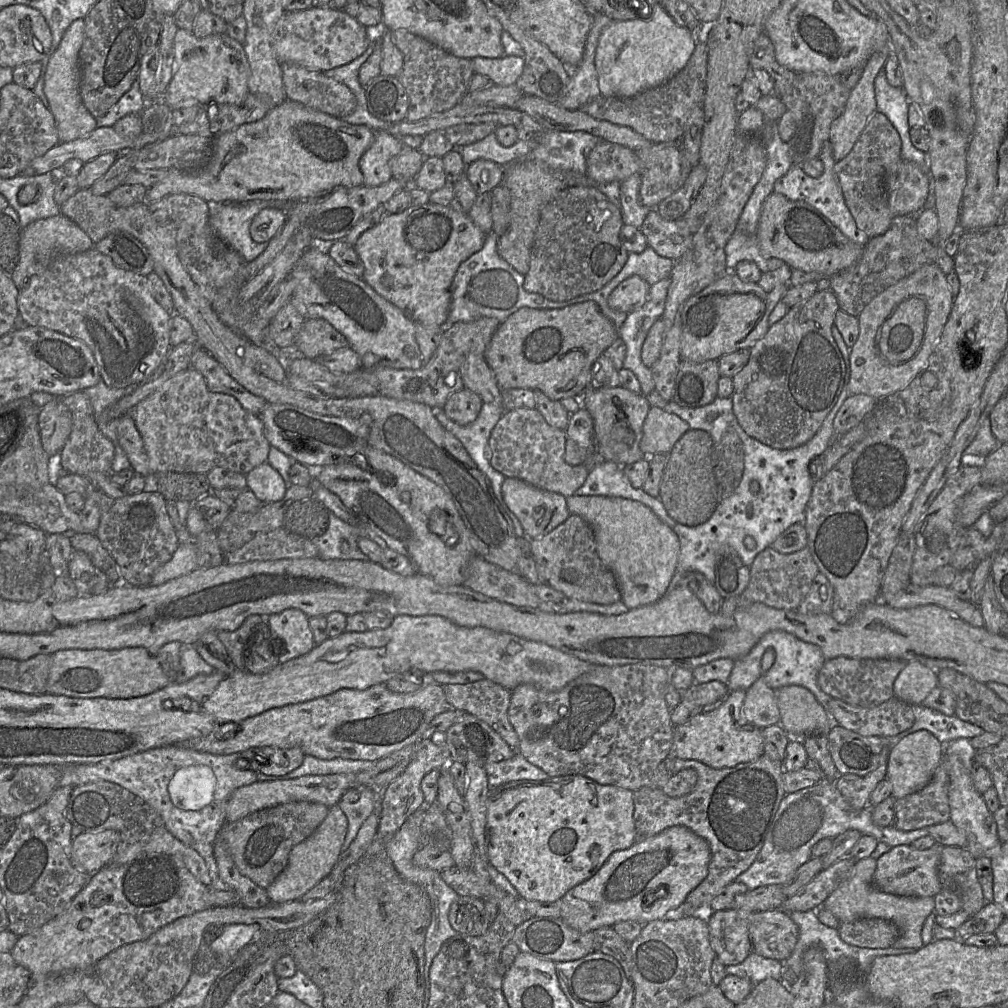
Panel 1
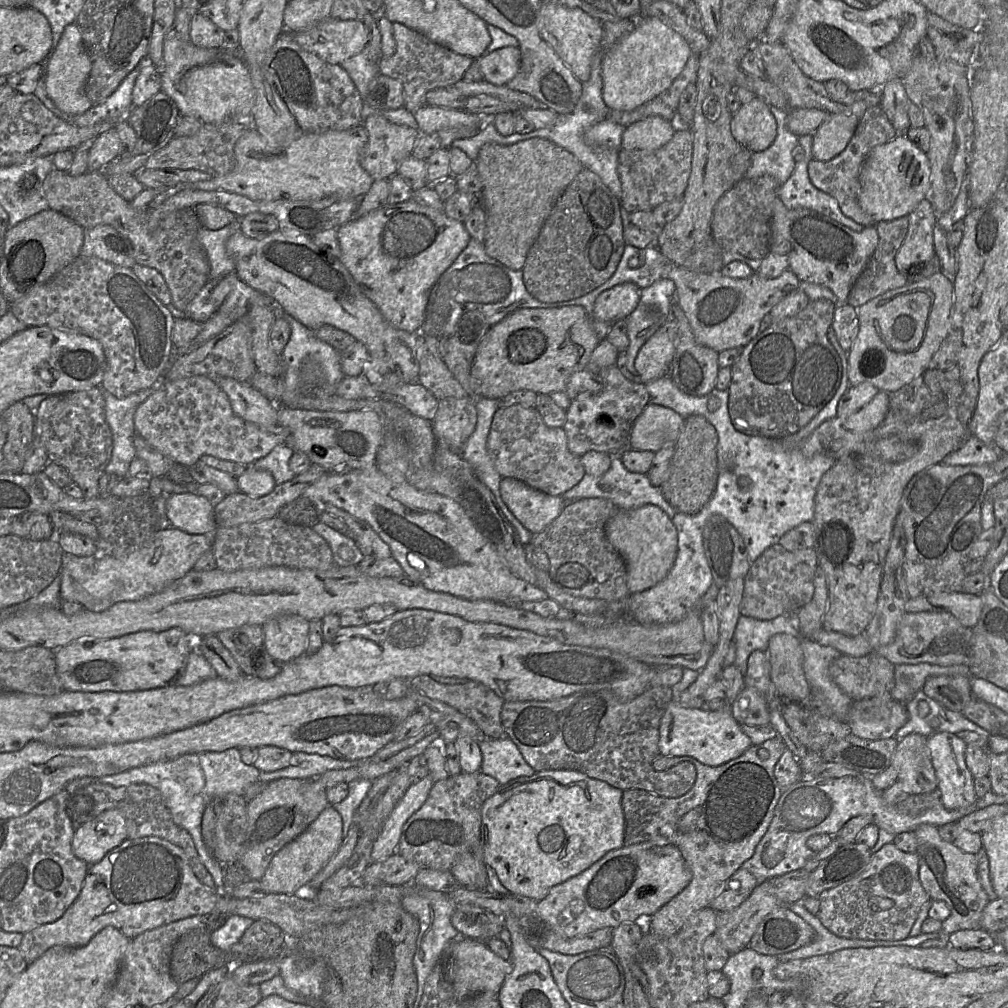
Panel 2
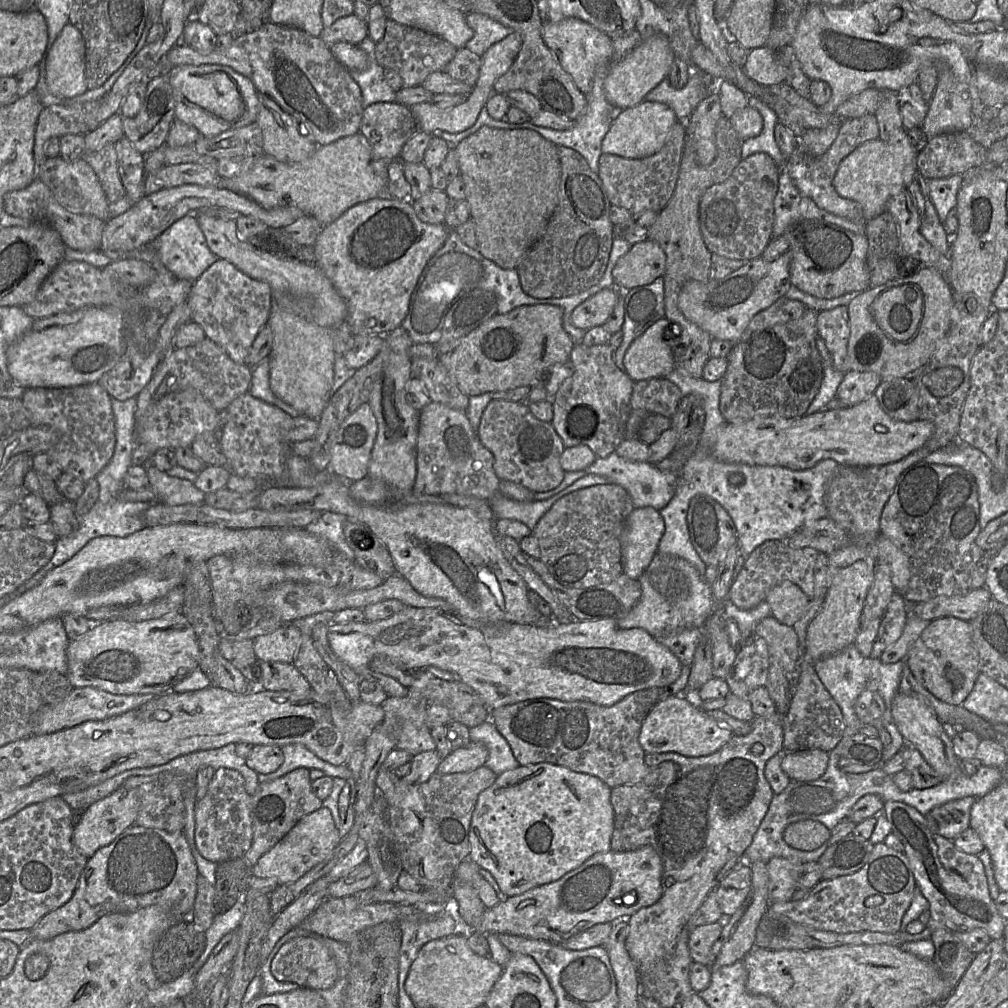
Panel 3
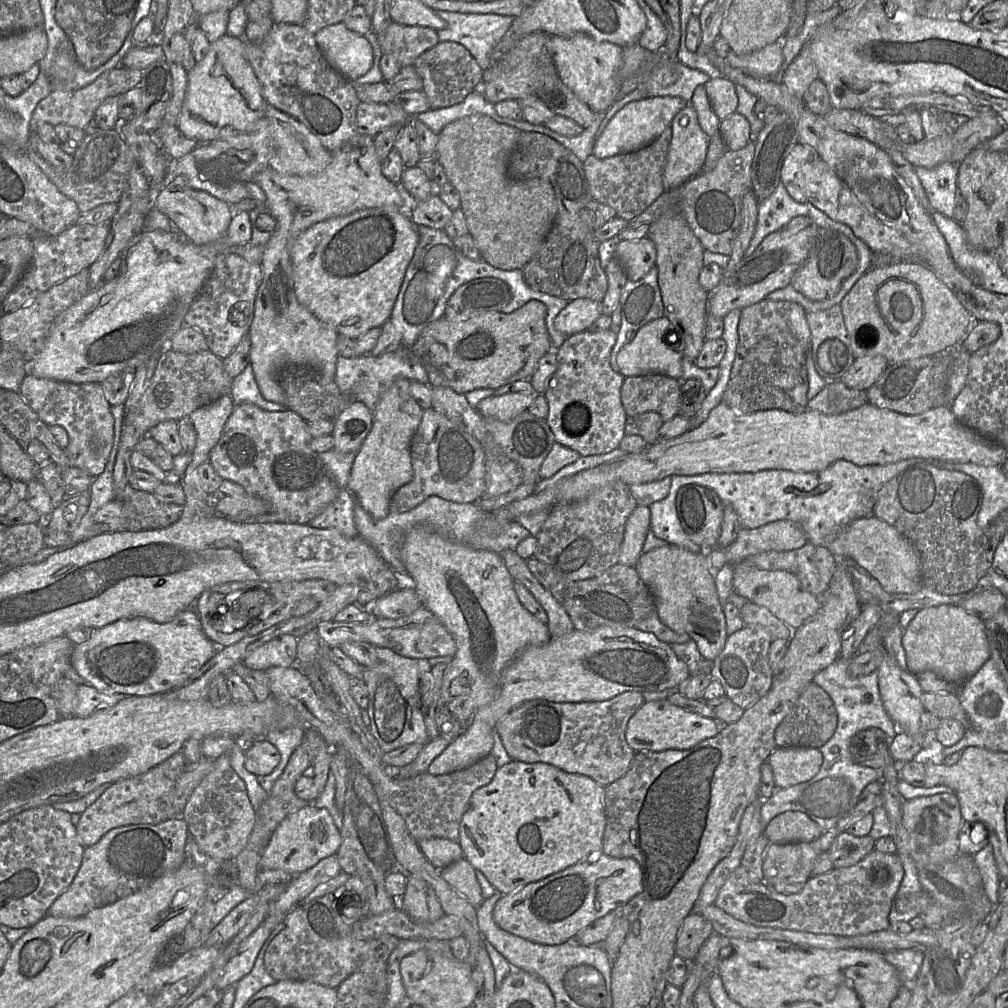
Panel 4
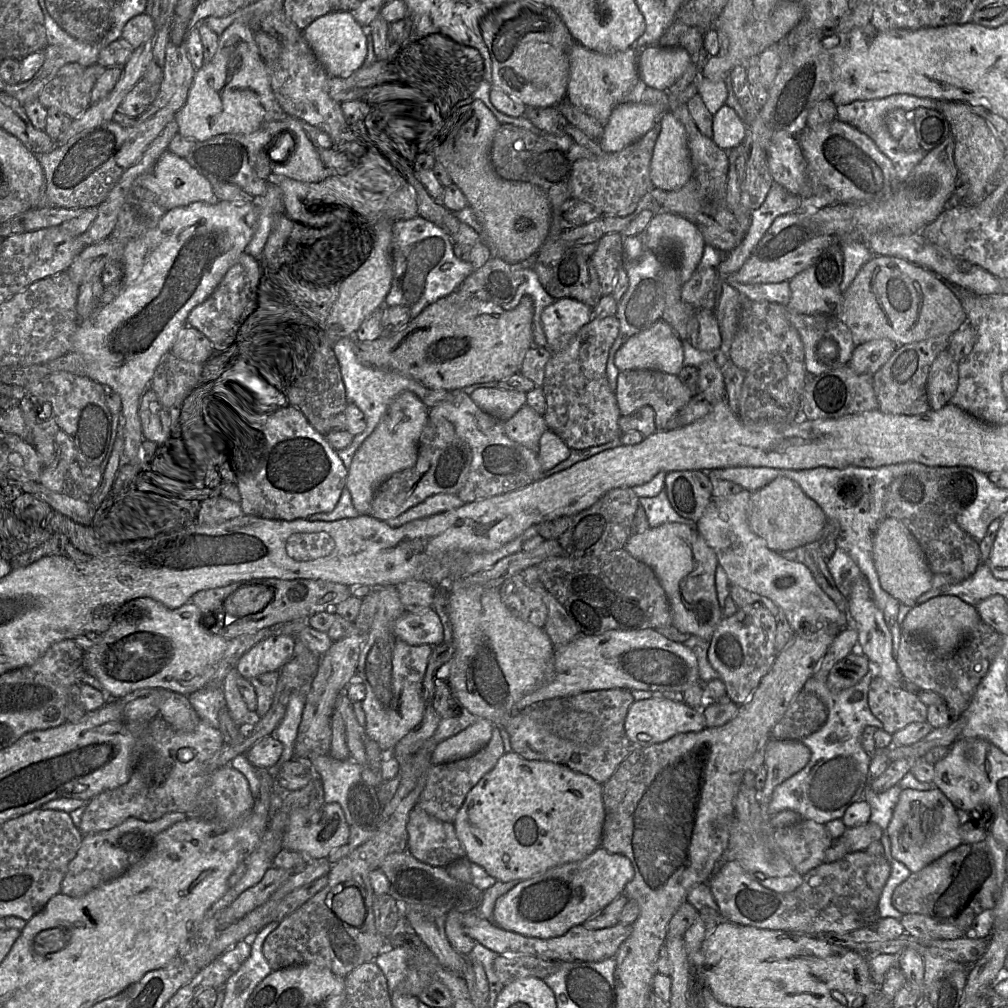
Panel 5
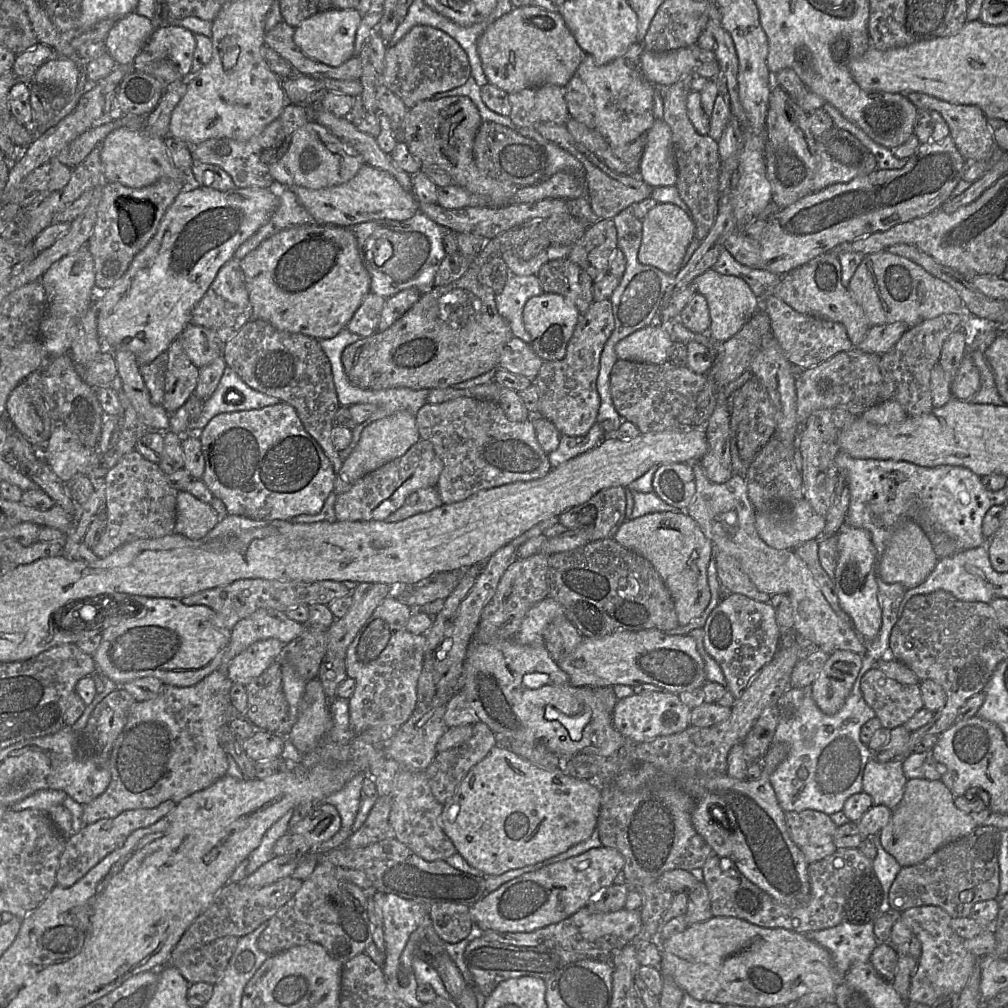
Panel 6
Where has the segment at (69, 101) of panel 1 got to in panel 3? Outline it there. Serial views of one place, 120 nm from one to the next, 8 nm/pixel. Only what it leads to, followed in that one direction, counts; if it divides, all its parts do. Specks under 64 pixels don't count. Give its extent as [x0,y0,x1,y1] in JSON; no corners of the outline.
[46,23,88,98]

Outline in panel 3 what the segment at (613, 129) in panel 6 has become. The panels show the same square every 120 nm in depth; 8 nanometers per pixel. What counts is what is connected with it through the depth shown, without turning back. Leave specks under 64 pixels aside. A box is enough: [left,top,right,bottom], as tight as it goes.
[542,17,613,95]

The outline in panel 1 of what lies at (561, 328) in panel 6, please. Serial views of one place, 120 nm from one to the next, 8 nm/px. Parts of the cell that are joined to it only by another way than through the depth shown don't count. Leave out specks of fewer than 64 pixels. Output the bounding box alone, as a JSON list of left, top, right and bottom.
[608,276,650,313]

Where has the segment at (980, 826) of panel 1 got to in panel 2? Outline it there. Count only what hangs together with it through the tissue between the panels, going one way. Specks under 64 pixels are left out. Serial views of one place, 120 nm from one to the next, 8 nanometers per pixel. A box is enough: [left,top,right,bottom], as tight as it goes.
[927,732,978,809]

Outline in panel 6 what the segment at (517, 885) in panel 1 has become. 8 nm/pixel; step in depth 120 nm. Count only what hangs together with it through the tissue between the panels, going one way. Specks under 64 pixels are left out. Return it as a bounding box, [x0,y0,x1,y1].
[440,744,601,876]

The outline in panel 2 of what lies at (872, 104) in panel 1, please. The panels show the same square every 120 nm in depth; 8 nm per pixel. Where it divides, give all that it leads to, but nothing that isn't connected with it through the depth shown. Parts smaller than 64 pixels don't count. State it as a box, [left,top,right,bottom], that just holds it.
[812,100,868,161]

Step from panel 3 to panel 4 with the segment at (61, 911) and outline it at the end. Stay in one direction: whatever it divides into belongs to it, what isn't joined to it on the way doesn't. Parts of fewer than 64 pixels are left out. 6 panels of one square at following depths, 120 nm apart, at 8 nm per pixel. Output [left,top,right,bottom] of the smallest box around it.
[47,816,188,917]

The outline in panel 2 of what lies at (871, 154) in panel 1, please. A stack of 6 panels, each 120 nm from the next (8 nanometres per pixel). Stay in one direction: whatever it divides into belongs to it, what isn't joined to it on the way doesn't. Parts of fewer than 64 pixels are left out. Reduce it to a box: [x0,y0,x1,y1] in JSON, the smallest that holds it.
[808,105,897,227]

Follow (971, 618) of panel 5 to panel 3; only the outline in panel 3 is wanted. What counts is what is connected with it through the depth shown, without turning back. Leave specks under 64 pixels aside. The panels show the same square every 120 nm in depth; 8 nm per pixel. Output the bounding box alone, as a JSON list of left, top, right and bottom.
[905,616,981,705]

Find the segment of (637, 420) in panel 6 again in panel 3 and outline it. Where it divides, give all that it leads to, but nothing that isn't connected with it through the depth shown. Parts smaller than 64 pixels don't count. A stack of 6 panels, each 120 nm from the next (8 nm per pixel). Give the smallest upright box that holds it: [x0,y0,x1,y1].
[631,377,681,418]

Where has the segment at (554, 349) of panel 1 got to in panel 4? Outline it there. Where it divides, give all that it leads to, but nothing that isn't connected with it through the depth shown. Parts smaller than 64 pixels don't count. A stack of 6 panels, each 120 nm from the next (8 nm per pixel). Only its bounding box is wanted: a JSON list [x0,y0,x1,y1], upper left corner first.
[408,300,554,394]

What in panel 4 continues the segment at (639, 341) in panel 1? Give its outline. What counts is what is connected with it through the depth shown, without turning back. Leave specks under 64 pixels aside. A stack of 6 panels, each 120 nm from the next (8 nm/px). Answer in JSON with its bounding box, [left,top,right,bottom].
[610,265,664,372]

